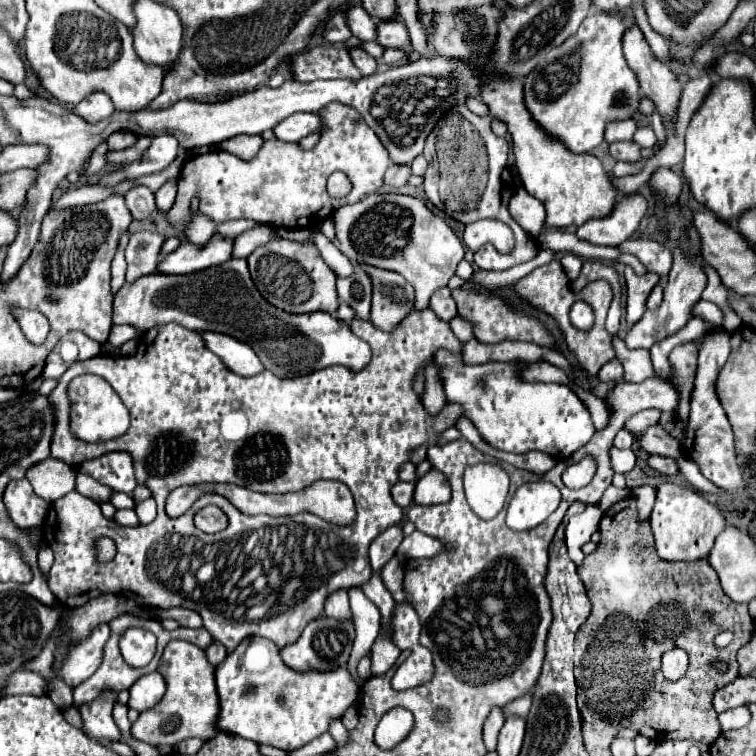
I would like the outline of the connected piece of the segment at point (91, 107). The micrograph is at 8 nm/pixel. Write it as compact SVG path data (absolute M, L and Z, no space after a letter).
M92 92L74 108L74 112L82 116L86 122L94 124L94 122L102 122L110 118L114 112L114 106L112 106L112 100L104 92Z

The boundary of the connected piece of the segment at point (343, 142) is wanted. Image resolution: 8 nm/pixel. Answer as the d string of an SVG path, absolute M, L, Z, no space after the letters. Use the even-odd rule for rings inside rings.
M339 102L329 103L318 116L322 118L322 134L312 150L304 150L298 142L266 140L260 152L248 162L224 150L190 156L178 176L178 196L168 218L184 220L184 212L188 212L192 198L198 198L200 212L216 222L248 218L258 224L306 228L324 222L346 204L356 204L364 196L376 194L392 160L372 128L352 106ZM336 170L344 172L354 186L344 202L334 202L326 192L326 180Z

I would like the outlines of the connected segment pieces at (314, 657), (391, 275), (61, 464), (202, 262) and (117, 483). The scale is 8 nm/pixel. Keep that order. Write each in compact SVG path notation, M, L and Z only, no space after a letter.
M316 618L312 620L300 634L300 638L292 644L286 644L280 650L280 656L284 658L284 662L288 666L292 666L294 670L312 670L312 668L332 668L338 664L346 664L350 650L352 650L352 642L354 642L356 630L354 630L354 622L334 622L332 618Z
M358 264L362 272L366 272L372 280L372 322L390 332L414 306L414 290L412 286L392 270L382 270L374 266Z
M48 456L28 468L26 478L34 486L34 492L44 500L58 500L72 492L76 486L76 470L60 458Z
M214 234L208 244L180 244L174 252L166 254L158 264L158 272L164 274L190 274L208 266L222 264L232 258L234 240Z
M116 450L110 454L102 454L100 458L82 462L76 470L92 476L96 482L100 482L112 490L118 490L118 492L132 494L132 490L136 488L132 458L128 452Z

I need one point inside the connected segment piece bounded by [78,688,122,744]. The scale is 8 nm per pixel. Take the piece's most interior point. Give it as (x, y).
(97, 715)

